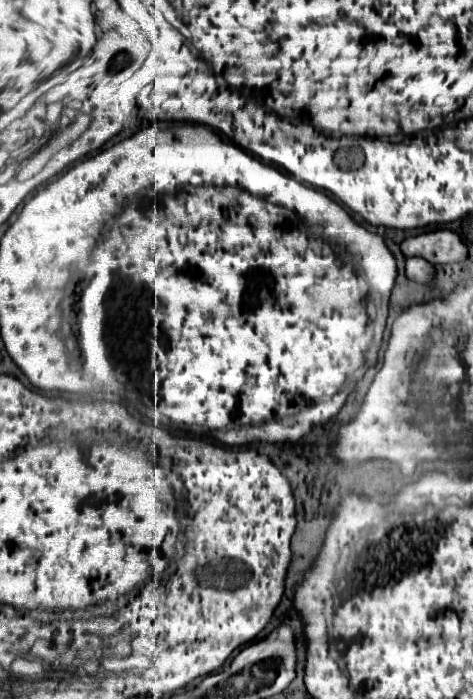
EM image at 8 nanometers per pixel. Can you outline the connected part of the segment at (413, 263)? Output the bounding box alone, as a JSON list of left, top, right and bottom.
[406,257,434,283]

